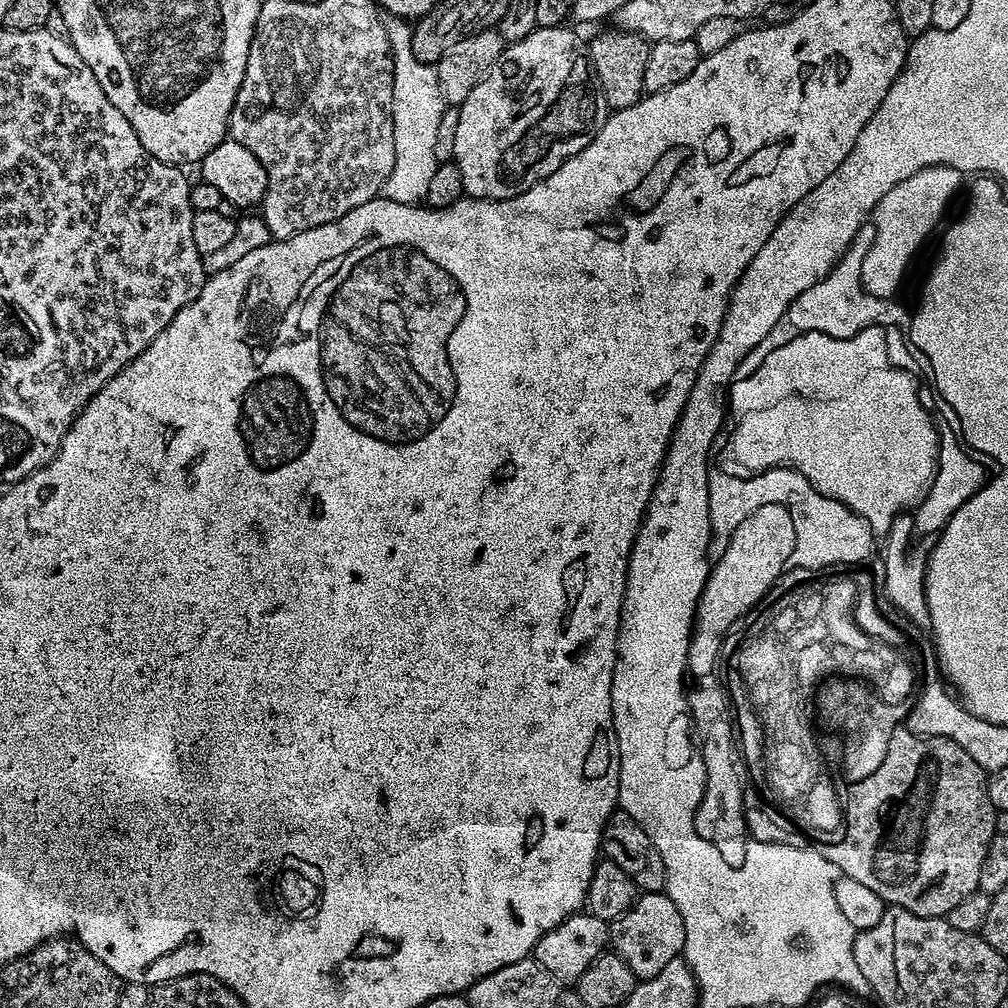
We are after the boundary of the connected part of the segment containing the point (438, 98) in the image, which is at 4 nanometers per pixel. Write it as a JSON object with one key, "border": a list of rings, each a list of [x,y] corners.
{"border":[[[385,15],[384,25],[394,58],[394,170],[390,170],[390,178],[384,184],[382,196],[385,200],[419,205],[426,198],[430,177],[434,175],[438,163],[434,158],[434,141],[446,105],[442,90],[438,86],[435,67],[414,58],[412,24],[398,16]]]}

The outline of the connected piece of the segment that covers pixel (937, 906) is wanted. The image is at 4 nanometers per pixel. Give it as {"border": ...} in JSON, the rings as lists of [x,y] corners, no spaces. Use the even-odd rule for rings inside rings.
{"border":[[[900,732],[892,740],[892,752],[888,752],[884,768],[852,790],[848,840],[837,849],[828,849],[824,856],[837,873],[874,890],[885,905],[905,908],[919,916],[944,918],[979,889],[986,850],[990,850],[990,842],[998,835],[996,813],[988,793],[988,772],[962,746],[942,736],[916,740],[908,732]]]}

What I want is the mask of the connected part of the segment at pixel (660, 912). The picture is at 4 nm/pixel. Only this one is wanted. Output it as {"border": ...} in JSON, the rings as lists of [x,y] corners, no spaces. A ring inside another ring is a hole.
{"border":[[[645,892],[637,895],[630,910],[622,914],[616,920],[611,921],[608,930],[611,951],[630,966],[630,970],[636,976],[637,981],[654,978],[663,970],[669,962],[674,962],[684,951],[686,942],[686,926],[682,926],[682,914],[678,914],[678,906],[664,892]]]}

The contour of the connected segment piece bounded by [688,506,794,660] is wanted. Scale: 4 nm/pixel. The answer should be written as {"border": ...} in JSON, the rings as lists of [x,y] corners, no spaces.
{"border":[[[778,506],[758,510],[740,526],[734,536],[734,544],[712,576],[706,594],[700,592],[700,596],[696,596],[696,604],[692,604],[692,620],[688,620],[688,624],[700,624],[692,646],[692,658],[719,659],[725,636],[784,575],[786,569],[782,567],[782,562],[786,562],[792,542],[794,532],[790,516]]]}

